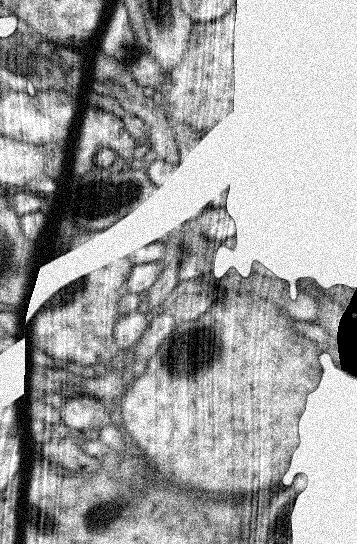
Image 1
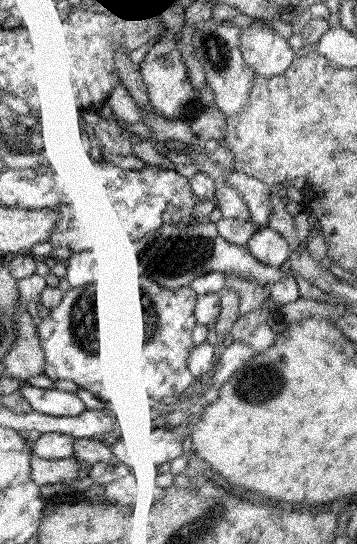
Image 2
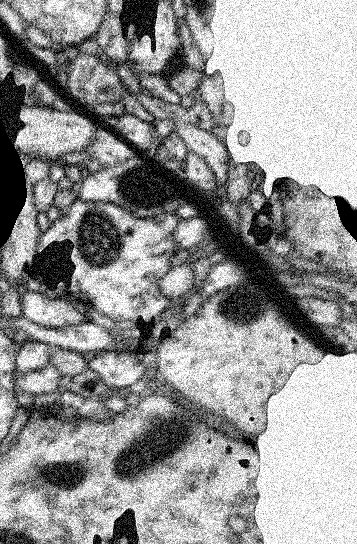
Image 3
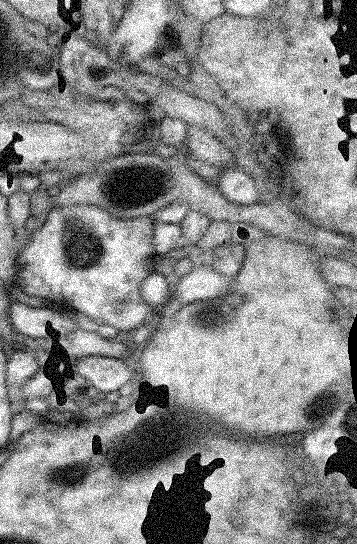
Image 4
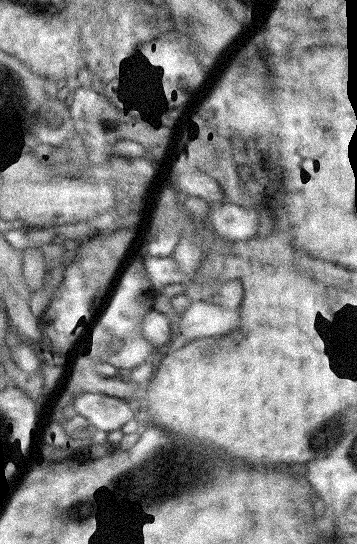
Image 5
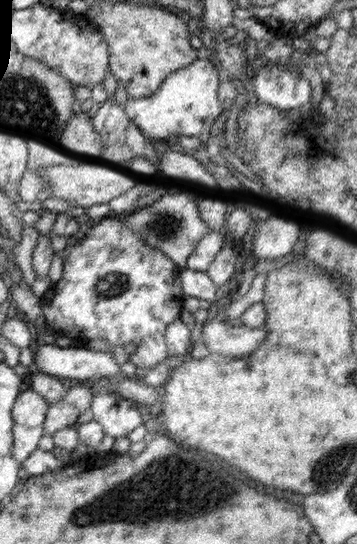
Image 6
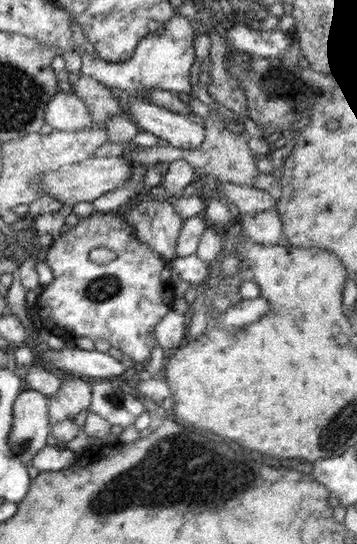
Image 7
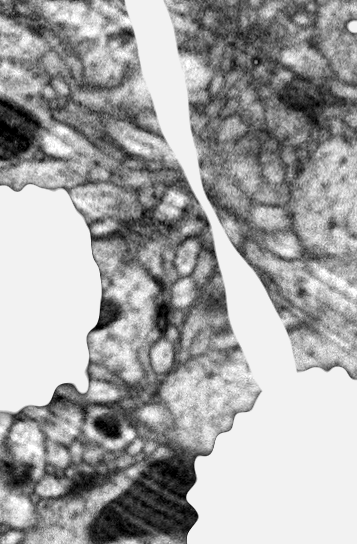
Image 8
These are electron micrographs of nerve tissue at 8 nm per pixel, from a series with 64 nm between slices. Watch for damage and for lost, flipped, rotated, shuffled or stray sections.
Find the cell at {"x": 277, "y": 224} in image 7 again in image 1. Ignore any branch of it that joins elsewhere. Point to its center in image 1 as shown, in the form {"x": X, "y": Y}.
{"x": 218, "y": 223}

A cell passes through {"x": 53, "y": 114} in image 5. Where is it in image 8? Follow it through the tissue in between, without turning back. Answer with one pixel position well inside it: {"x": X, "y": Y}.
{"x": 62, "y": 142}

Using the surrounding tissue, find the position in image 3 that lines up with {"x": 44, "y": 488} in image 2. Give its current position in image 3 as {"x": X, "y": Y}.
{"x": 20, "y": 397}

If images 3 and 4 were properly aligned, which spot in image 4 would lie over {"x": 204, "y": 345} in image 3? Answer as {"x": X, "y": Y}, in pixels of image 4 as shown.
{"x": 180, "y": 355}

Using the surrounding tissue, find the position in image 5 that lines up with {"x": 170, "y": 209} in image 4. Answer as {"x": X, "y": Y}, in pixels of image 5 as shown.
{"x": 158, "y": 242}

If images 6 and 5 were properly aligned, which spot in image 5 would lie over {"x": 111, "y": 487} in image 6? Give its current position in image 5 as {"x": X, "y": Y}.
{"x": 110, "y": 477}

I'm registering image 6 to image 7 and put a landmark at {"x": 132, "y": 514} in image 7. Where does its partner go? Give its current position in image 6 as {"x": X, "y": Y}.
{"x": 118, "y": 529}

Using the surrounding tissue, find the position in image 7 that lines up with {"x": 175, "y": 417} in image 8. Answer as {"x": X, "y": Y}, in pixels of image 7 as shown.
{"x": 184, "y": 392}

